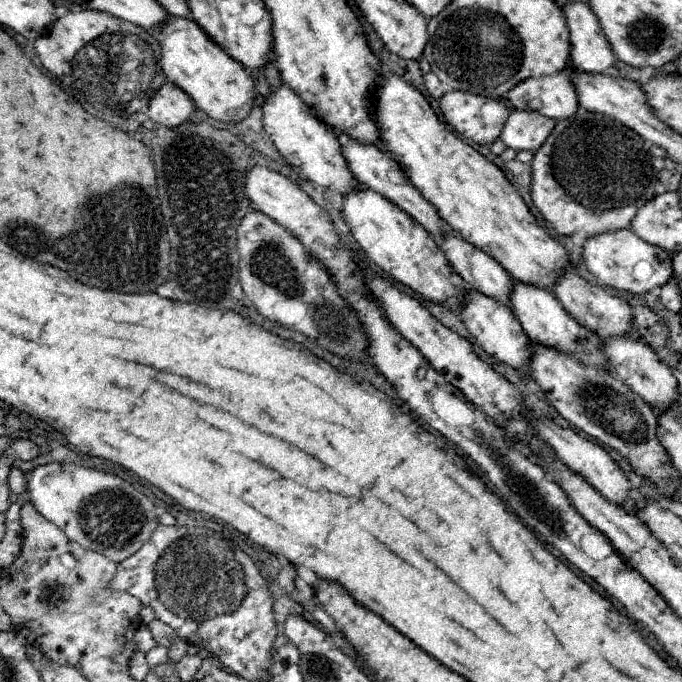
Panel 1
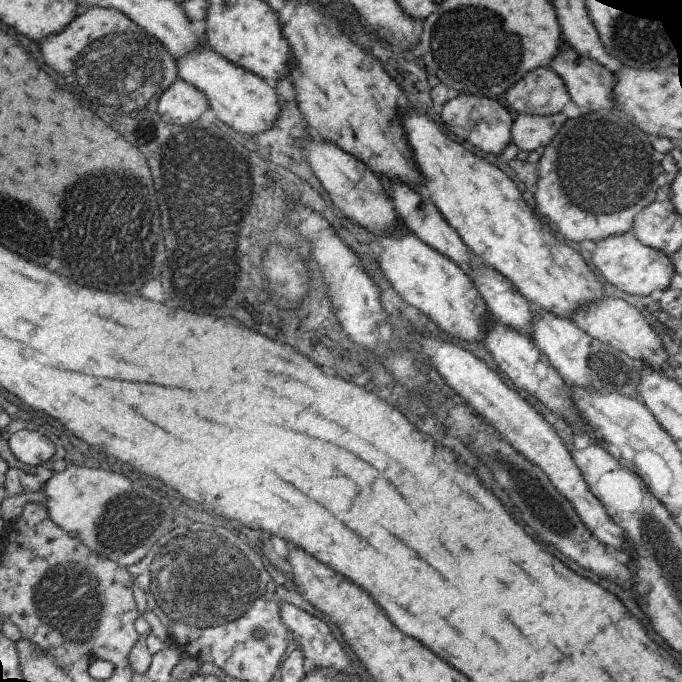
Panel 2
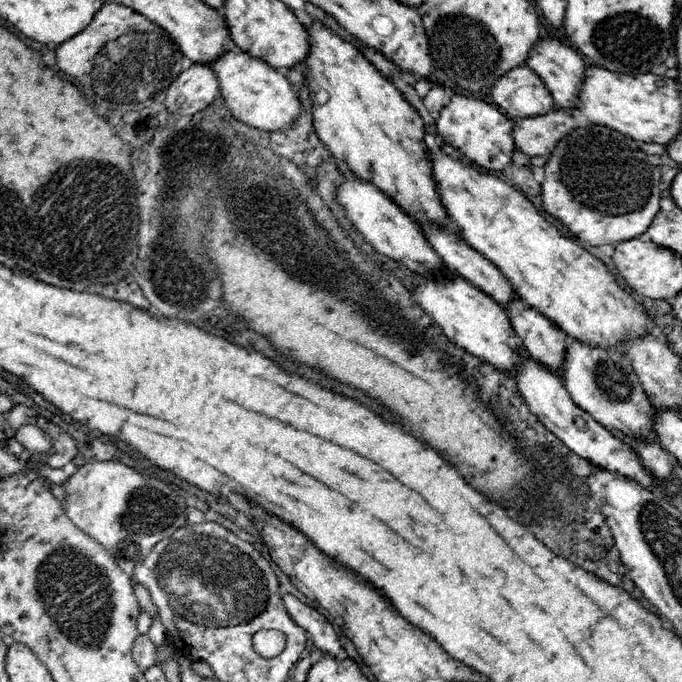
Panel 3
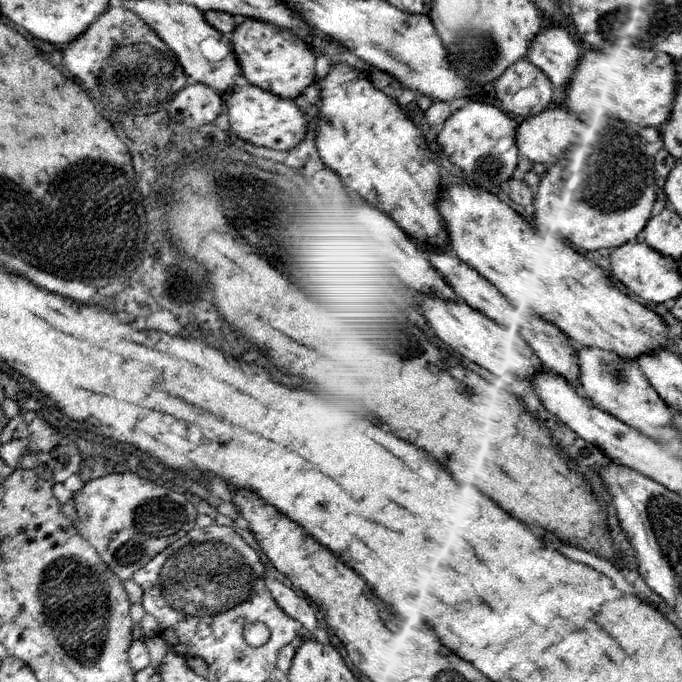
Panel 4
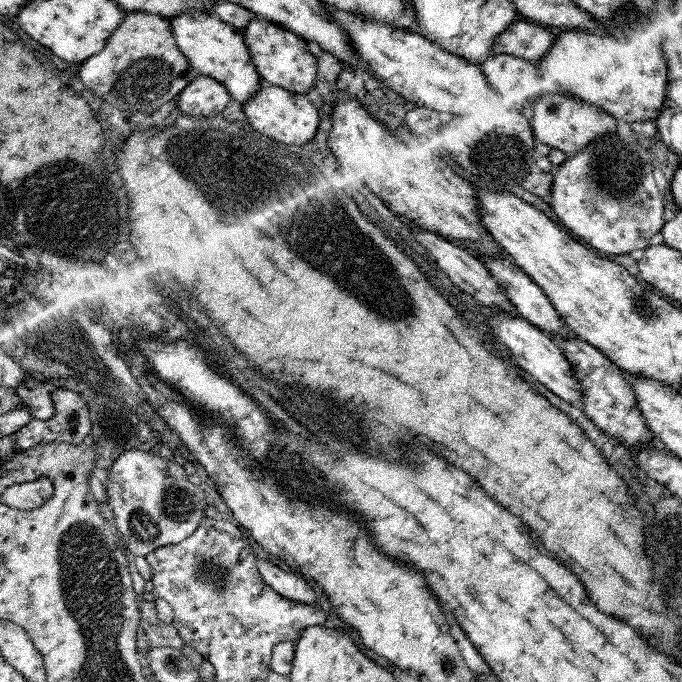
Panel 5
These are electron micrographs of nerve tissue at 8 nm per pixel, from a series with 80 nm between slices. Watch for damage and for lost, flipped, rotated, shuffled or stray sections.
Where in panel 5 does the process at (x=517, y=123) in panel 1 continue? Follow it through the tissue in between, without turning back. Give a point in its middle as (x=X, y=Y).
(x=561, y=123)

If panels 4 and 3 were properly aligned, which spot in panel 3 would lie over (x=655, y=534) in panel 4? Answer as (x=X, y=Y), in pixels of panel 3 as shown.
(x=652, y=545)

